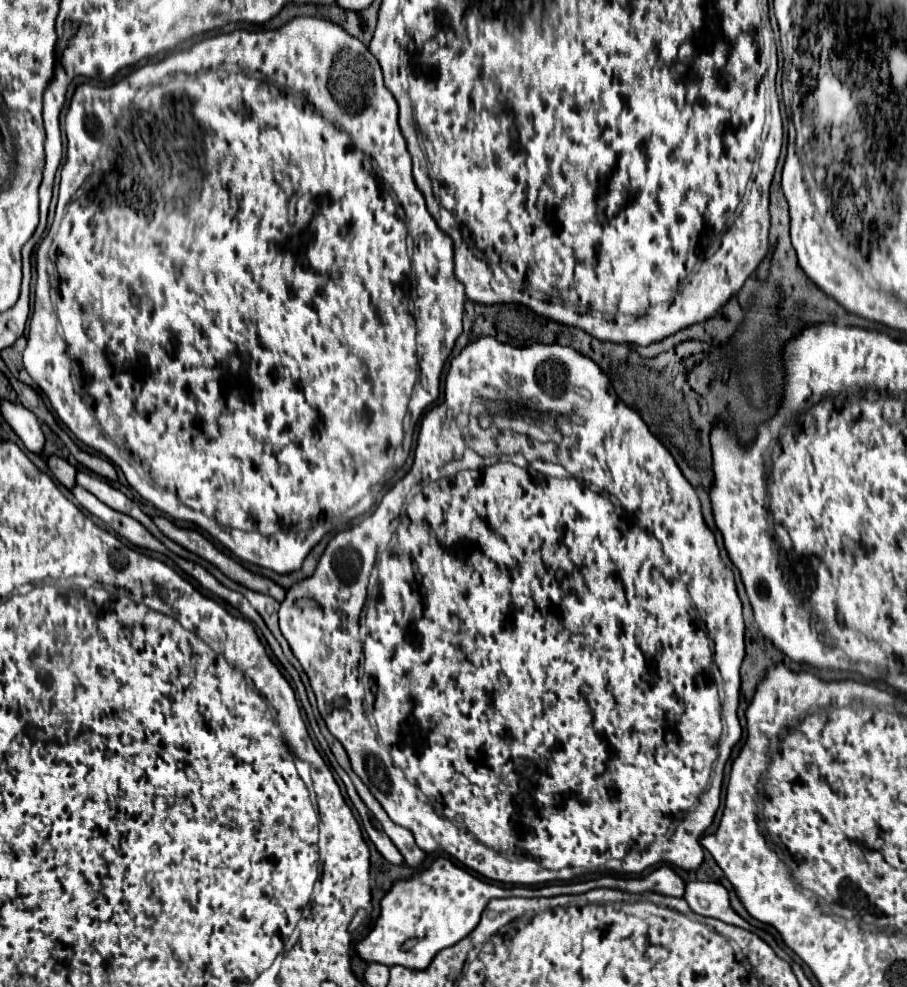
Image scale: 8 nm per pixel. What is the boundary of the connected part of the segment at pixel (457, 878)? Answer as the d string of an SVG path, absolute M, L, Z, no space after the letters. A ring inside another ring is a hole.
M436 858L430 868L424 872L416 872L410 880L400 880L392 886L392 890L380 902L380 916L374 924L374 930L356 944L356 952L366 962L380 962L386 966L408 966L416 970L424 970L430 966L432 958L448 946L454 946L462 938L466 938L480 922L480 914L492 898L508 898L508 896L558 896L558 894L582 894L592 888L616 888L624 892L656 892L662 896L684 896L684 880L670 868L660 866L648 876L642 878L616 878L616 876L602 876L588 882L568 882L550 884L542 888L528 888L528 886L512 886L502 888L492 882L484 882L478 876L470 874L466 868L456 866L450 858Z

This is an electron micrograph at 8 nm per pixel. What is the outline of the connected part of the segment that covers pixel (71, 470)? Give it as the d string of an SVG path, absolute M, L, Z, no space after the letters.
M50 456L48 458L48 466L52 470L52 474L66 486L66 488L74 488L76 486L76 468L64 460L64 458L58 458L58 456Z

